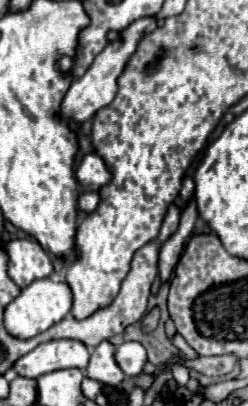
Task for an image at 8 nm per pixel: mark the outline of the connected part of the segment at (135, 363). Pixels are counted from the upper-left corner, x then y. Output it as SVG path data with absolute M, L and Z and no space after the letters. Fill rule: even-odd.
M136 341L122 343L120 347L116 347L116 363L128 377L136 377L144 369L146 349Z

